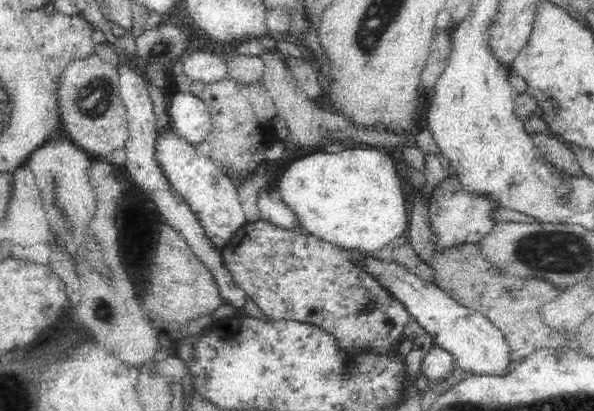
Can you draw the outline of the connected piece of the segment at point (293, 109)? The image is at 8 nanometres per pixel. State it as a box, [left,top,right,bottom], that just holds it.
[260,48,348,150]

